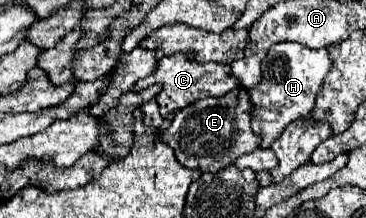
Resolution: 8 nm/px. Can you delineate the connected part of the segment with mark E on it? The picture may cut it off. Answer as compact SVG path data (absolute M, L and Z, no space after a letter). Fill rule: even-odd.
M237 88L225 96L209 96L195 100L189 108L175 114L171 126L161 132L161 140L175 150L177 160L187 168L201 168L203 172L219 172L233 164L239 156L259 148L261 136L251 130L251 96L245 88Z

